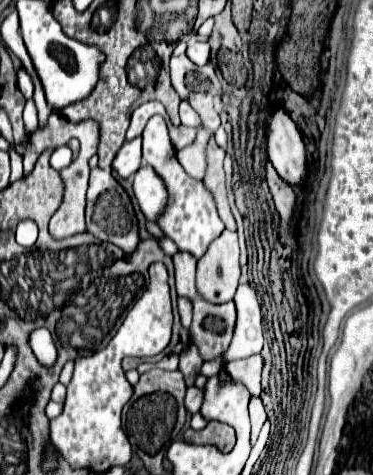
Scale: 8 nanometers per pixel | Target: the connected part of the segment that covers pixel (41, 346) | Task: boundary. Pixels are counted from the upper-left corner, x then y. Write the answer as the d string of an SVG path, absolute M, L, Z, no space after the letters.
M34 329L30 333L30 349L40 363L50 365L56 359L56 347L54 341L50 339L50 331L46 329Z

